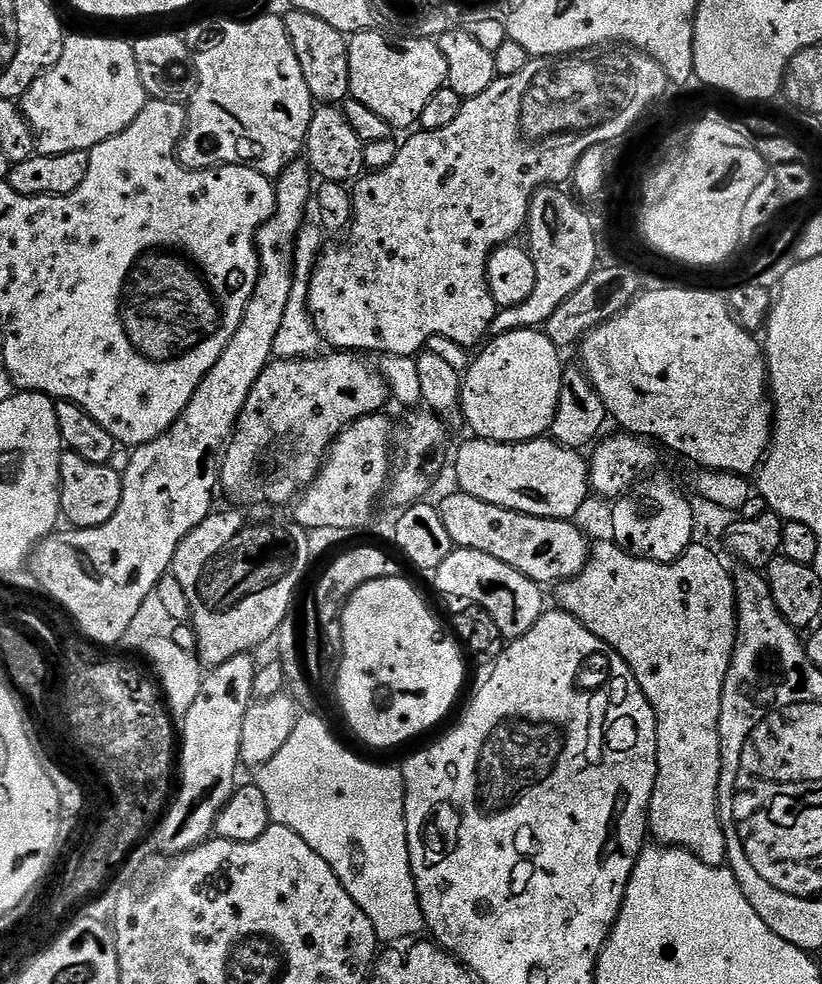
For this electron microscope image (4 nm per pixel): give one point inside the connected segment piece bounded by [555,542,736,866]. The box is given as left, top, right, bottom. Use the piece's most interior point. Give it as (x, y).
(674, 625)

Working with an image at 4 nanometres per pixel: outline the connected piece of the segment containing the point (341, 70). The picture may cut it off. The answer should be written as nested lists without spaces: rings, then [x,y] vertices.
[[[297,11],[287,21],[288,37],[292,39],[302,74],[310,86],[313,101],[320,106],[336,106],[349,99],[348,90],[348,46],[345,33],[340,32],[330,22],[322,22],[309,12]]]

